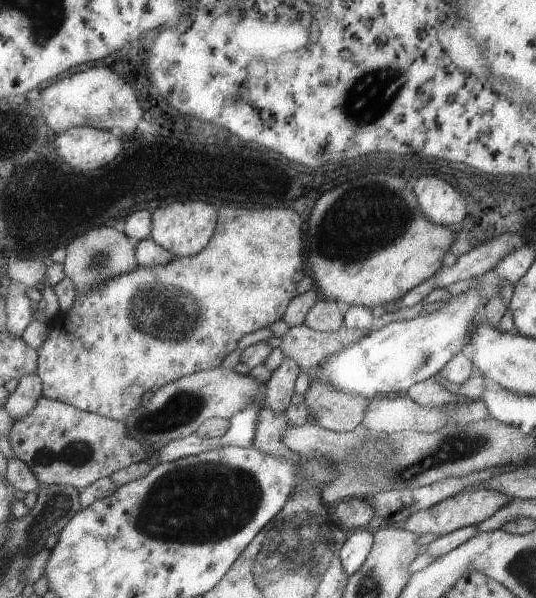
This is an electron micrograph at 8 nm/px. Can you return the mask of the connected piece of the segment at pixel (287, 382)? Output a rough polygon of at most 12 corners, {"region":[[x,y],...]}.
{"region":[[283,358],[263,383],[264,403],[275,413],[290,403],[300,367]]}

